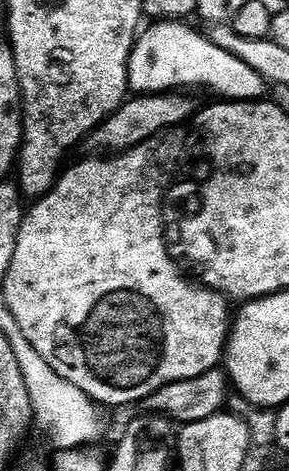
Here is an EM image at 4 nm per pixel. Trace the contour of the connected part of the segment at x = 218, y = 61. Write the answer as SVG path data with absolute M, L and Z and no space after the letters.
M159 20L136 37L127 65L127 84L136 95L183 92L186 86L212 90L215 96L232 102L254 102L266 95L269 86L260 74L225 48L217 48L206 33L198 34L187 25L191 24L183 20Z

